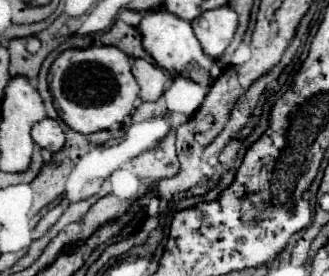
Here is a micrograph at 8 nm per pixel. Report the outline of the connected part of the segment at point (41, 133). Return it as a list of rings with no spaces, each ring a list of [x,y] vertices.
[[[44,118],[40,120],[34,128],[32,128],[32,138],[40,148],[46,148],[48,152],[58,152],[64,148],[64,132],[60,128],[60,124],[52,118]]]

